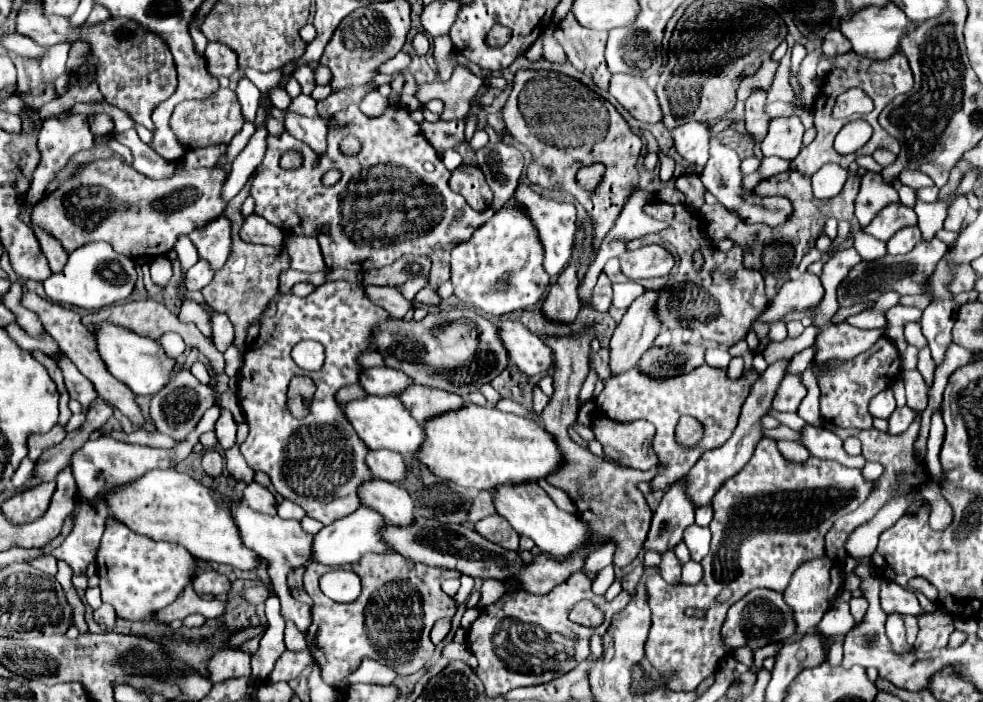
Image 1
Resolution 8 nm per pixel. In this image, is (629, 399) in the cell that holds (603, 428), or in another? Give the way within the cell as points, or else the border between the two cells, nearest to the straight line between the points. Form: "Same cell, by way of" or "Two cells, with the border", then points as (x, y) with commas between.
Two cells, with the border (597, 413), (618, 424), (630, 424), (635, 419), (644, 419), (652, 423), (656, 427), (656, 435), (653, 435), (652, 446), (657, 456), (657, 465)

